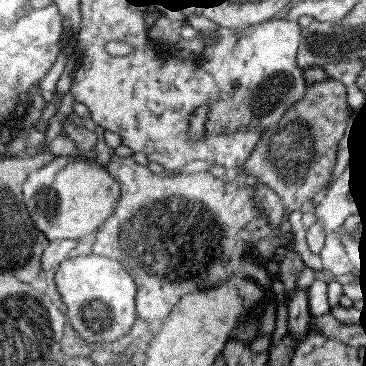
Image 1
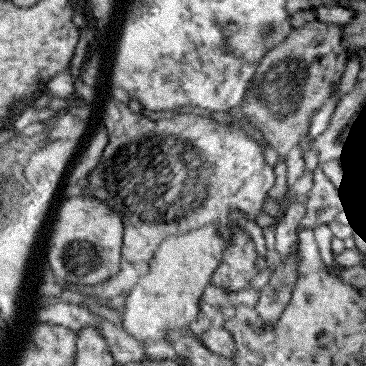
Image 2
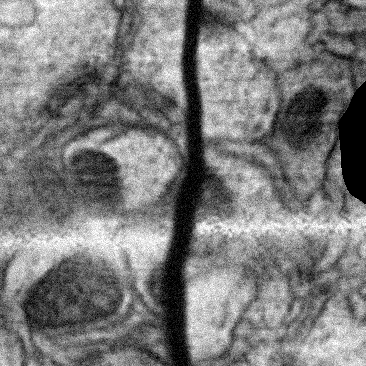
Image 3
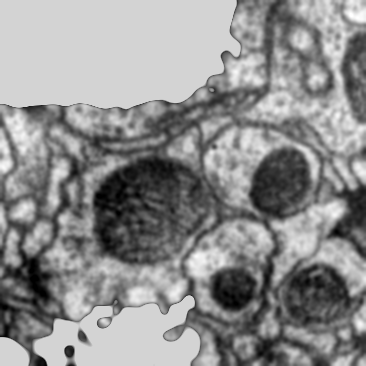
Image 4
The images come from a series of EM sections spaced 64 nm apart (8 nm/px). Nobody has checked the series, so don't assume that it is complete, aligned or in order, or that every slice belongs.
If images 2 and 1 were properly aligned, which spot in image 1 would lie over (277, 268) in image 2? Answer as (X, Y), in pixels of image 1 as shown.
(286, 328)

